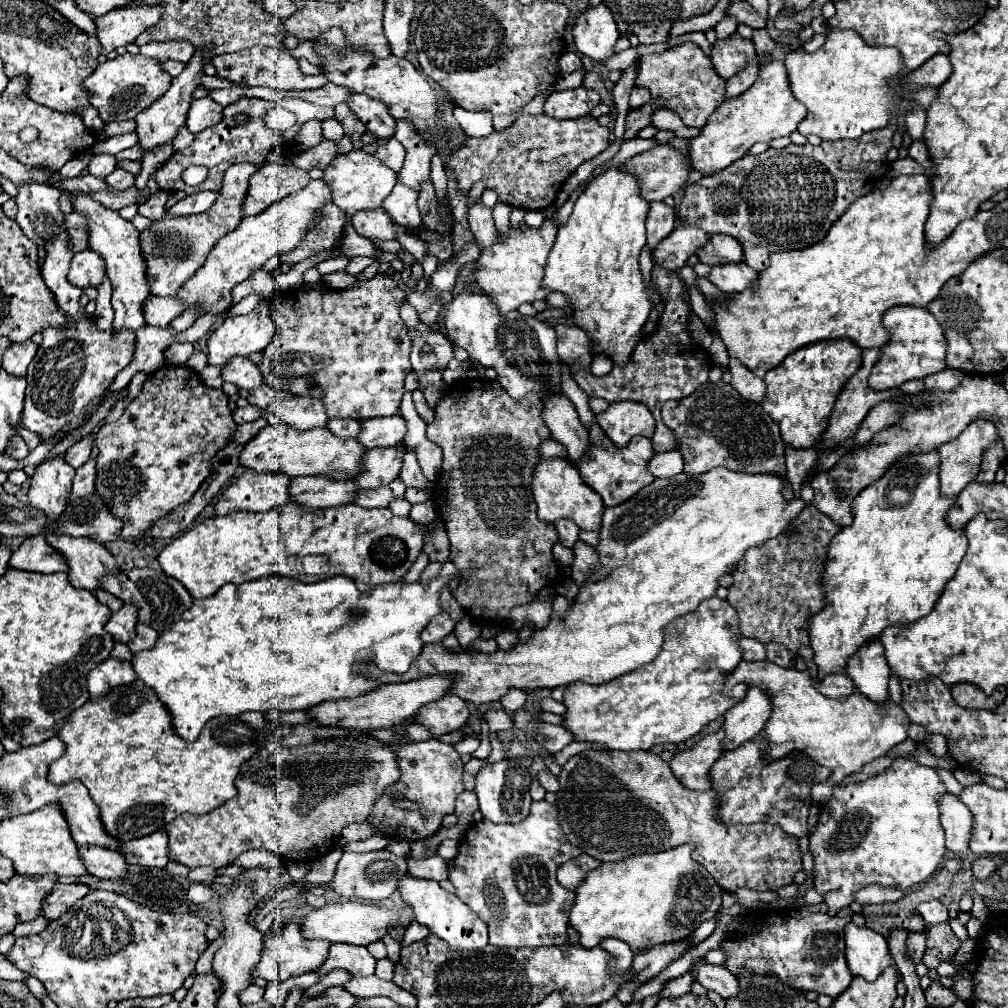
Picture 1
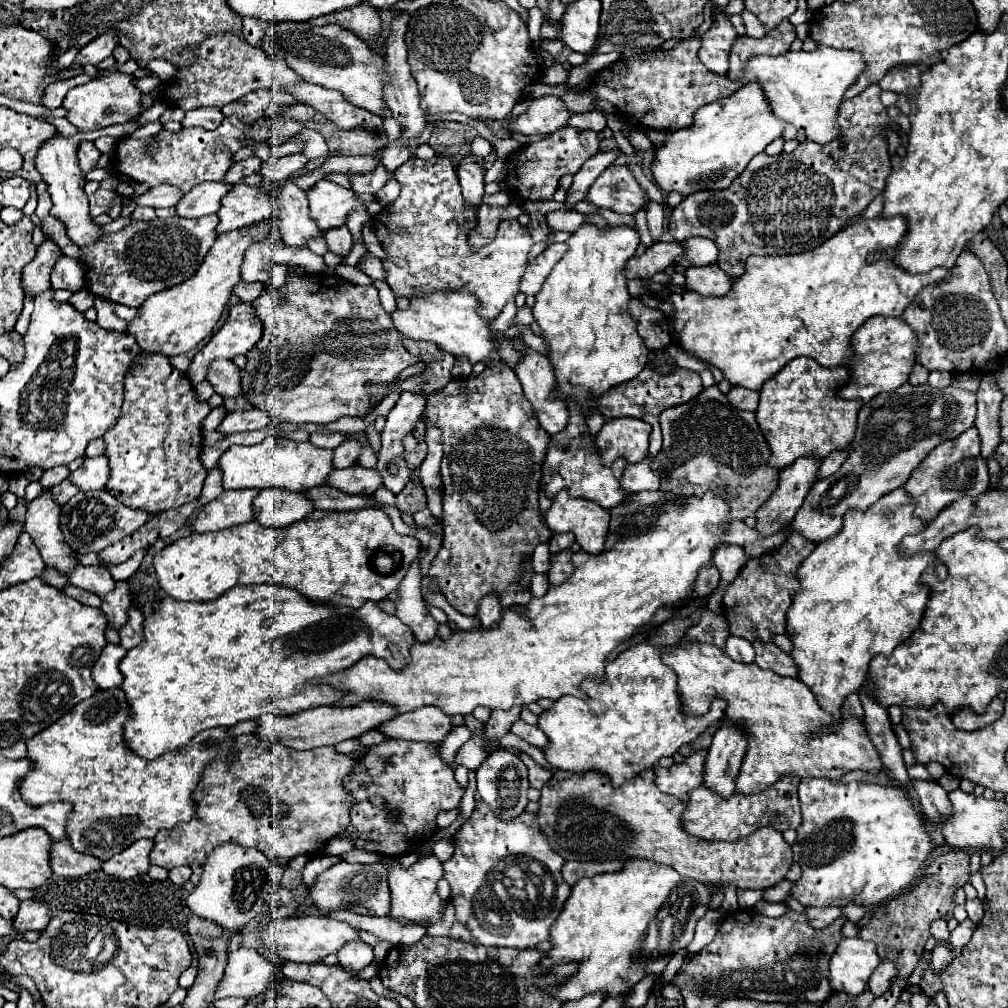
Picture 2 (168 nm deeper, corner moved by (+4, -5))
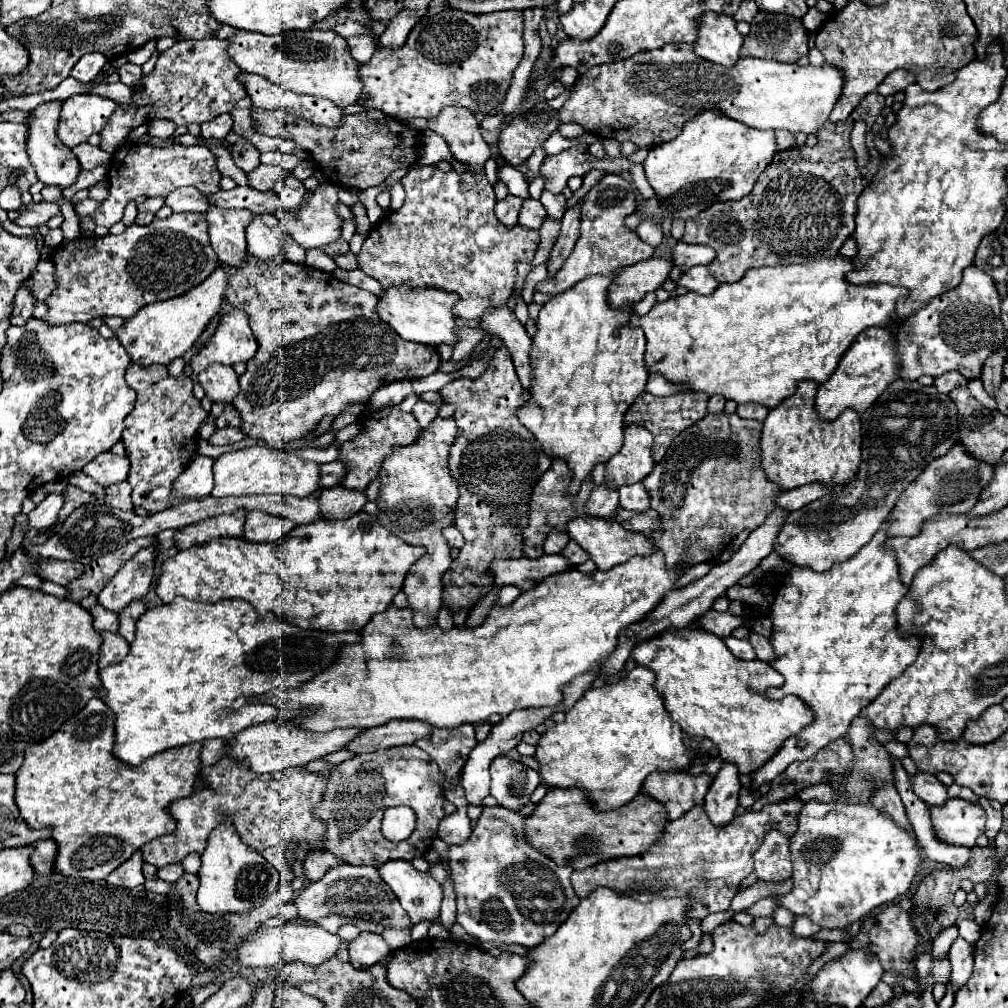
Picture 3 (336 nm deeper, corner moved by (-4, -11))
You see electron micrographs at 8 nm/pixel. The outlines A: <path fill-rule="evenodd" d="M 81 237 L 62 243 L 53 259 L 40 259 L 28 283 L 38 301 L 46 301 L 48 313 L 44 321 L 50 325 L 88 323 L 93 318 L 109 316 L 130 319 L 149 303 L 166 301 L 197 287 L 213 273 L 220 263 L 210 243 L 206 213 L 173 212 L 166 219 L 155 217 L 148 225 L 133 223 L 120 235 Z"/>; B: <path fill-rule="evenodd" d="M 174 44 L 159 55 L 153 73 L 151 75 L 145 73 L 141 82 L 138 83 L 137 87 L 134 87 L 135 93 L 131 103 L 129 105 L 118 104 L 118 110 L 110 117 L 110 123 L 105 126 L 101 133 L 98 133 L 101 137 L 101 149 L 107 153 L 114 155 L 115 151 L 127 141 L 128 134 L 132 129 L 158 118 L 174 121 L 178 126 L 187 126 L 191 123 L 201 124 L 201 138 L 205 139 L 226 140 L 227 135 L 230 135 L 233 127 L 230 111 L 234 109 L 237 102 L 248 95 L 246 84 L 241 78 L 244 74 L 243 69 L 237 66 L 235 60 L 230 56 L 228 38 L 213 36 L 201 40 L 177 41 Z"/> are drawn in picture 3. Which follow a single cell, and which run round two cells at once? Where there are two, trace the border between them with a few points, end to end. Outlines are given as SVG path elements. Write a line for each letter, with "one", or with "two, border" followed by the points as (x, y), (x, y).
A: two, border (53, 259), (57, 285), (46, 300)
B: two, border (229, 113), (218, 114), (213, 119), (204, 121), (201, 124)

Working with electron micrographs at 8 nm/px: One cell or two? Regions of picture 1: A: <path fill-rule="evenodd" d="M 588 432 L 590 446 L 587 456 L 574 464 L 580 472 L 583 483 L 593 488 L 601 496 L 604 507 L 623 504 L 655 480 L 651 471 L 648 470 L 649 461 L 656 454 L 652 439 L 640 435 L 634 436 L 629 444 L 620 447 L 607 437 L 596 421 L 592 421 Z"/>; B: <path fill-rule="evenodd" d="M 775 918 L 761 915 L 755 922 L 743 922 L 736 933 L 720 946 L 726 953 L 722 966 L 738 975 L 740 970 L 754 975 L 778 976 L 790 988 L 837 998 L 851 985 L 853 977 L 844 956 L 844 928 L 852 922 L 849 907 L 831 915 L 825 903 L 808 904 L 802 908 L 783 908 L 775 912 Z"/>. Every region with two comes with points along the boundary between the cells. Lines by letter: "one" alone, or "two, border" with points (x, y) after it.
A: one
B: one

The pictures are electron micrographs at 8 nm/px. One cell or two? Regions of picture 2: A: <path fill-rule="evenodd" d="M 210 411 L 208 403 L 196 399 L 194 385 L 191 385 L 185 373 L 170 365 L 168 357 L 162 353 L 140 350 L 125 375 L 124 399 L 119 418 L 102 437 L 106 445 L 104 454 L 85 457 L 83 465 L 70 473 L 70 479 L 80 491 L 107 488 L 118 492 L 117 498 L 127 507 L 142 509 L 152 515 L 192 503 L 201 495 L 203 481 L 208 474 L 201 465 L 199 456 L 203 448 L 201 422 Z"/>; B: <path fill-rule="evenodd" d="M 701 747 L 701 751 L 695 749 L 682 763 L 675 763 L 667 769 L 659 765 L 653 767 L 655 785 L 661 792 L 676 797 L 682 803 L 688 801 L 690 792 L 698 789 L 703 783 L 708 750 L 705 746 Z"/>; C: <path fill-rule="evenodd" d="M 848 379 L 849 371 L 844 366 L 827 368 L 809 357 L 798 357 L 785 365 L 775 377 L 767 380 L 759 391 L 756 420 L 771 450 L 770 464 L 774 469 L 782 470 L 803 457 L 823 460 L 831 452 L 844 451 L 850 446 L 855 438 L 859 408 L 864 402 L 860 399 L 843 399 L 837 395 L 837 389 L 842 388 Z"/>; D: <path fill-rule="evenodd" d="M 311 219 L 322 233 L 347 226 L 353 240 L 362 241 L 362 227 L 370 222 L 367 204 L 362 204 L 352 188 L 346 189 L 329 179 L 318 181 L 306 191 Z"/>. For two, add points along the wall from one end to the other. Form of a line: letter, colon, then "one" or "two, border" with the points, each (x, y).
A: two, border (104, 453), (110, 469), (108, 480), (105, 483), (106, 487)
B: one
C: one
D: two, border (365, 210), (354, 209), (346, 217), (345, 224)

